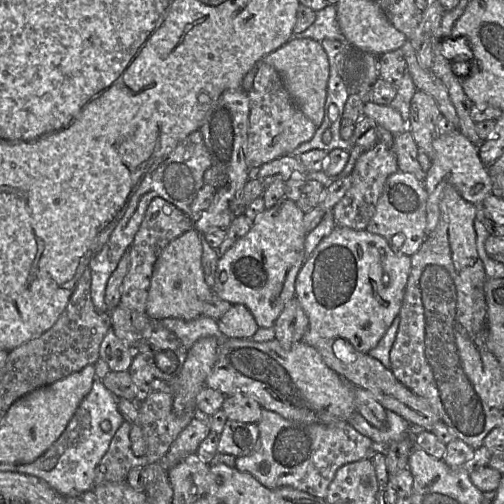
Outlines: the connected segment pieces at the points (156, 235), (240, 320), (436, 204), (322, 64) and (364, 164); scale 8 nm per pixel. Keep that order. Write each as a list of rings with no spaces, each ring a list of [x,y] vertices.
[[[154,198],[145,213],[143,221],[128,250],[130,266],[122,283],[120,305],[146,313],[146,304],[151,285],[154,265],[164,248],[174,239],[193,228],[193,220],[167,200]]]
[[[232,304],[218,320],[218,326],[225,338],[251,339],[259,329],[250,310],[242,304]]]
[[[459,130],[437,135],[433,140],[434,158],[431,167],[426,172],[424,187],[427,191],[427,225],[426,236],[437,226],[440,218],[440,201],[447,185],[454,186],[460,195],[468,202],[481,207],[487,196],[494,191],[494,181],[487,166],[483,164],[478,154],[478,146],[472,143]]]
[[[291,38],[263,59],[279,73],[295,105],[319,127],[324,118],[327,84],[330,74],[329,59],[321,42],[311,38]]]
[[[379,141],[370,149],[364,150],[350,174],[352,182],[349,189],[332,209],[336,227],[349,227],[356,230],[366,229],[375,213],[378,199],[387,178],[397,170],[397,157],[394,148],[390,148]]]

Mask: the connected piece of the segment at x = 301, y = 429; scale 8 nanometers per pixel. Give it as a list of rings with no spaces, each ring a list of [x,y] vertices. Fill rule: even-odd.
[[[262,408],[257,425],[257,450],[247,456],[236,457],[236,468],[250,473],[266,487],[292,487],[321,499],[326,499],[328,487],[341,466],[362,459],[373,459],[380,449],[348,422],[305,424],[285,419],[276,412]]]

